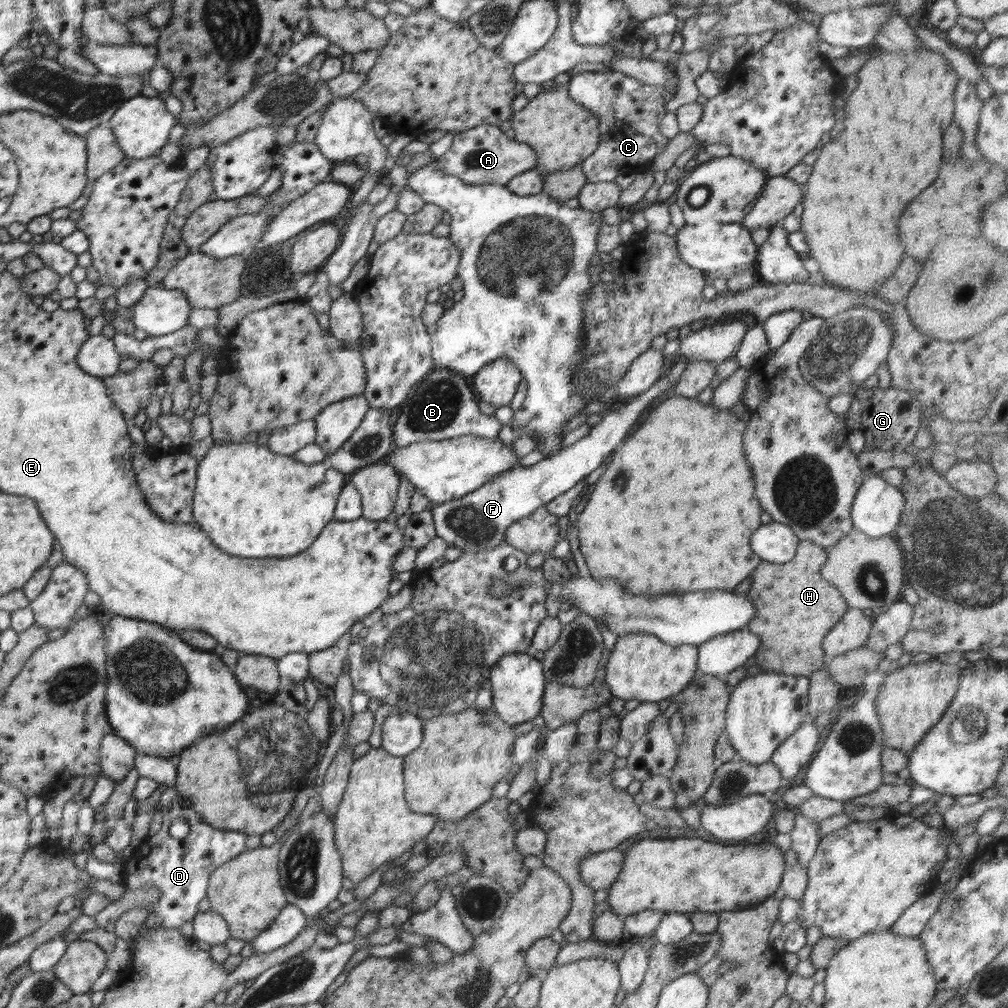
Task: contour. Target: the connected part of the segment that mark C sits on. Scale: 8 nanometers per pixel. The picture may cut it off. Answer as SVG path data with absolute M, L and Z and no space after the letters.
M586 71L571 76L567 85L568 96L576 104L581 104L598 117L600 144L580 164L586 175L587 183L613 182L618 176L628 176L628 174L637 173L650 165L656 154L660 154L665 150L670 139L662 136L658 128L666 114L664 105L675 96L676 86L665 86L665 88L650 86L627 74L616 71Z

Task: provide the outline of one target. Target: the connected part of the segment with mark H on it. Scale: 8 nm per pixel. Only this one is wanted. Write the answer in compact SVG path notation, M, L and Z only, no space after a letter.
M800 541L790 562L784 564L762 562L752 572L752 586L748 598L756 606L756 614L748 622L747 627L752 630L752 634L758 634L762 640L754 658L756 658L756 665L760 665L765 672L809 677L826 664L827 658L822 646L823 638L842 618L842 615L846 614L849 606L841 592L821 577L820 571L827 559L825 549L812 541Z

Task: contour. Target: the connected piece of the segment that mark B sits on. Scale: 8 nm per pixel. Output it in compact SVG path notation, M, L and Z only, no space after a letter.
M456 369L432 370L403 402L404 408L393 430L393 447L402 448L414 442L440 441L464 435L476 435L489 439L498 438L502 424L494 415L481 414L472 390L467 386L465 375Z

